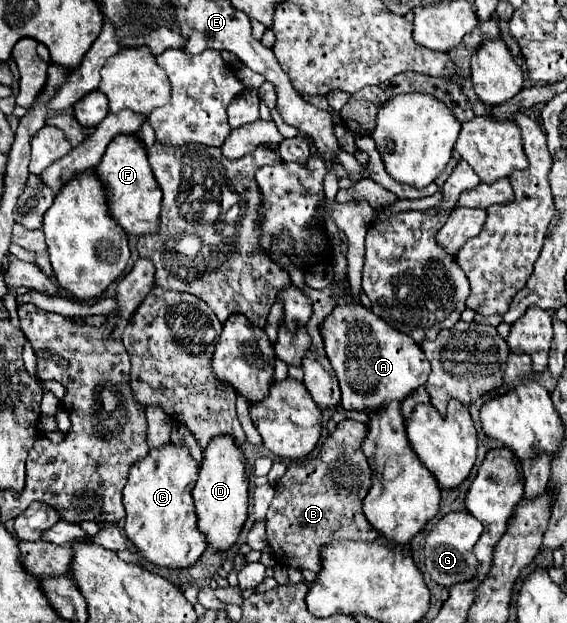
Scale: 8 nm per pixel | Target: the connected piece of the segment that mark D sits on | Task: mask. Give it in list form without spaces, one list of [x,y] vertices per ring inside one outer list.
[[[231,438],[213,440],[211,446],[203,450],[203,464],[199,470],[199,480],[193,488],[193,502],[197,512],[197,526],[205,534],[207,544],[217,552],[227,552],[235,546],[245,520],[247,520],[247,488],[249,480],[245,474],[243,452],[235,448]]]

